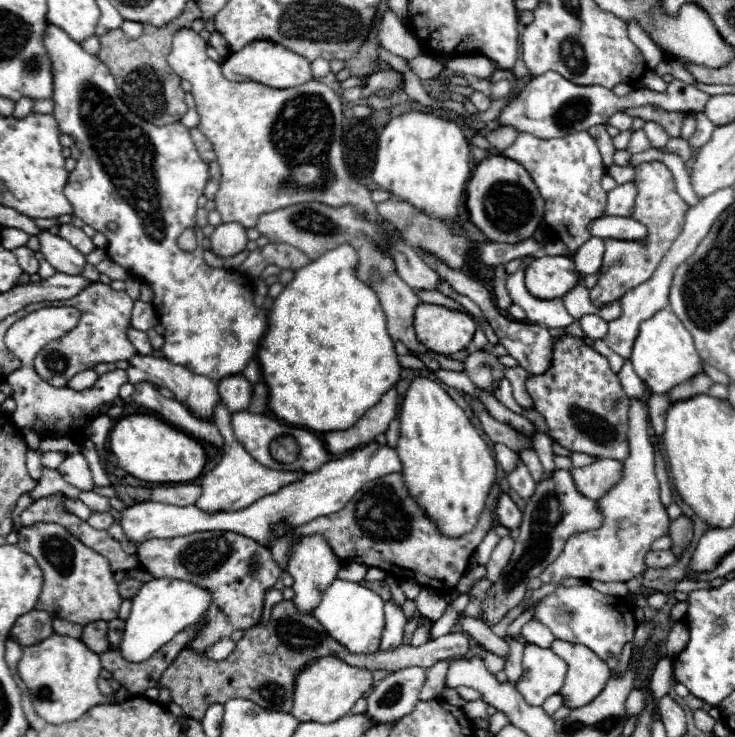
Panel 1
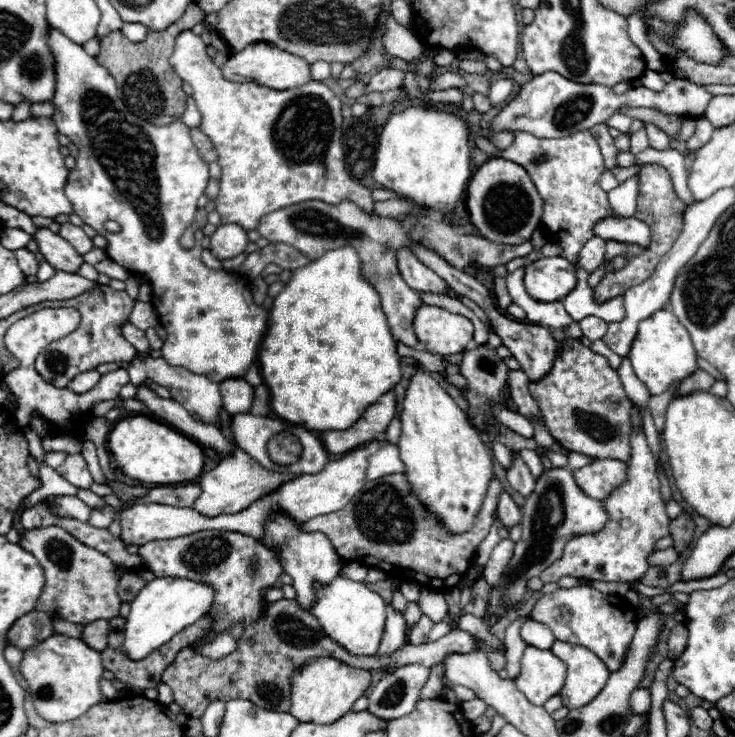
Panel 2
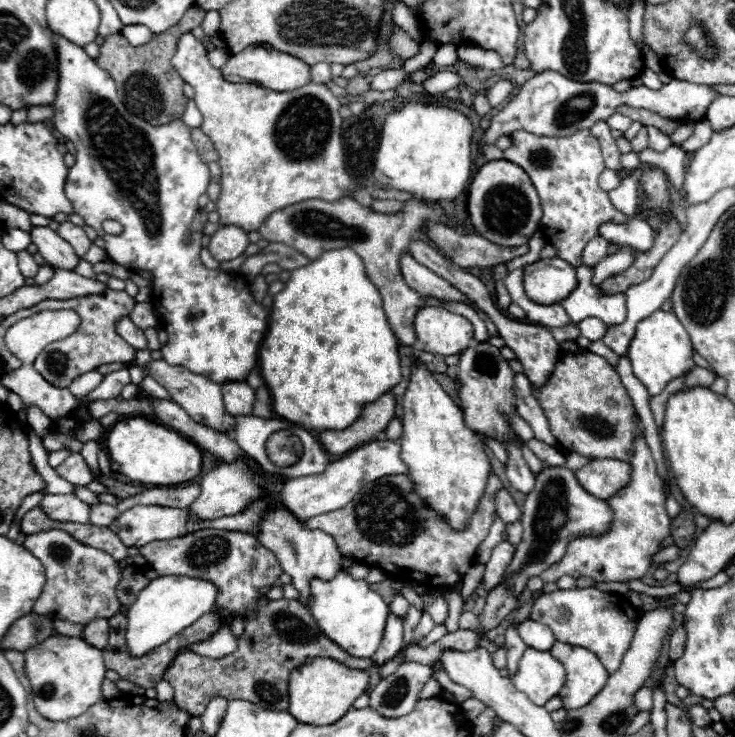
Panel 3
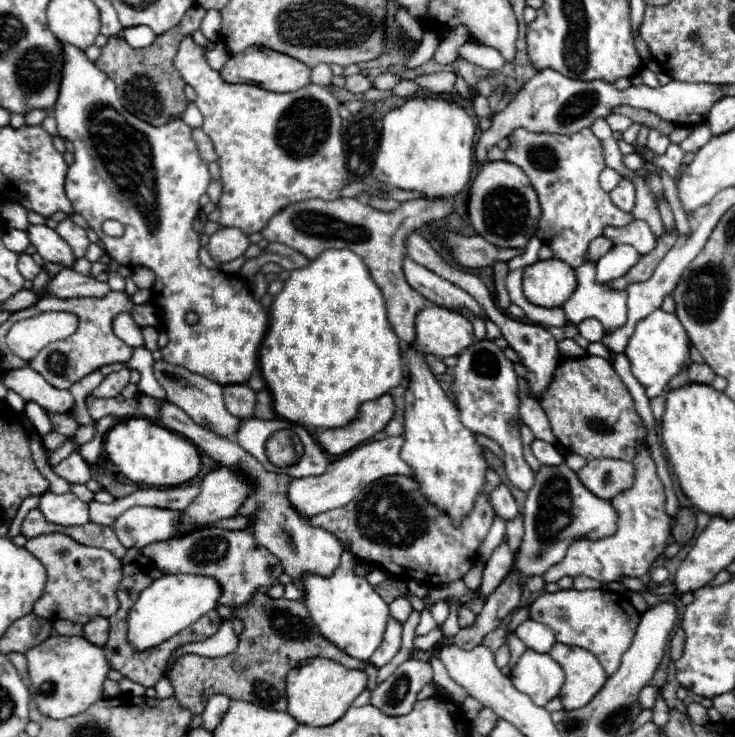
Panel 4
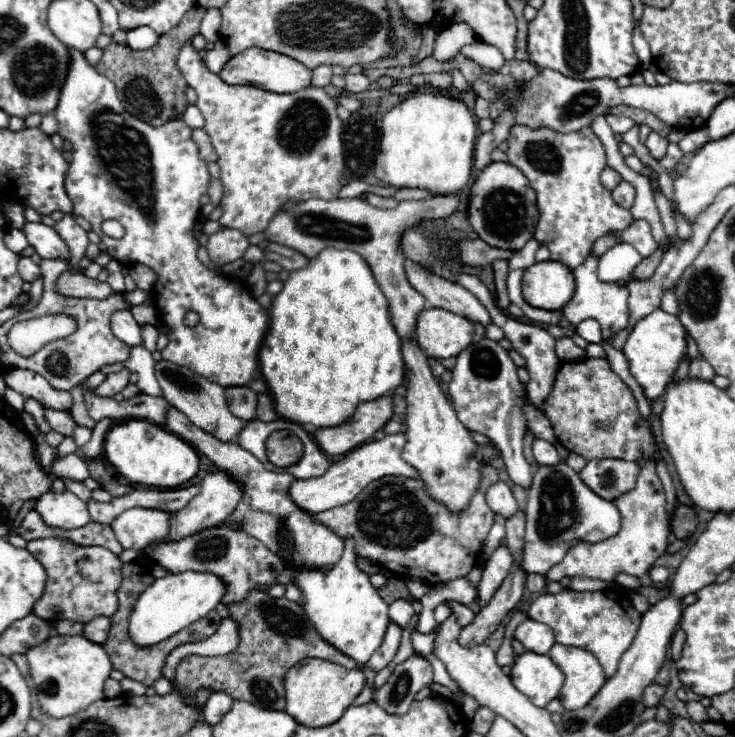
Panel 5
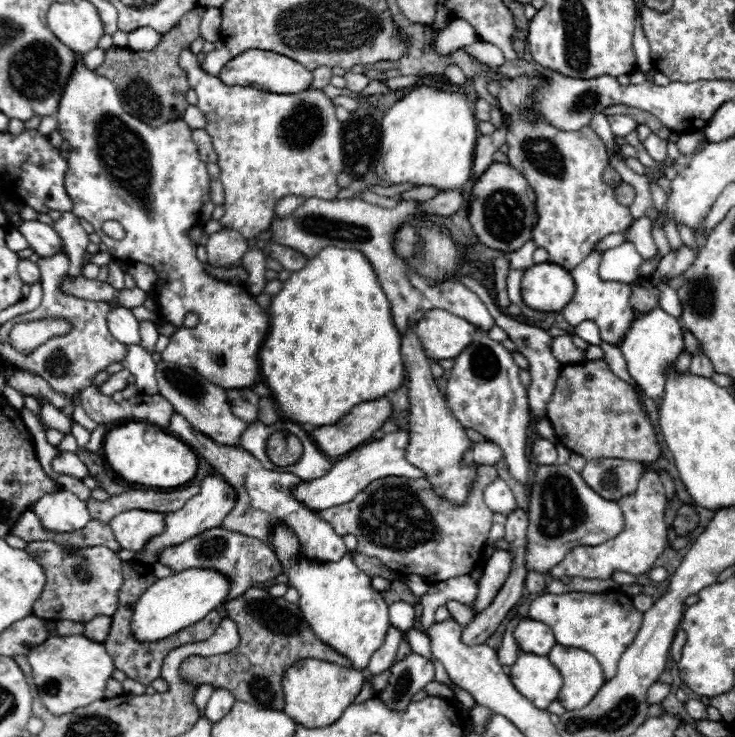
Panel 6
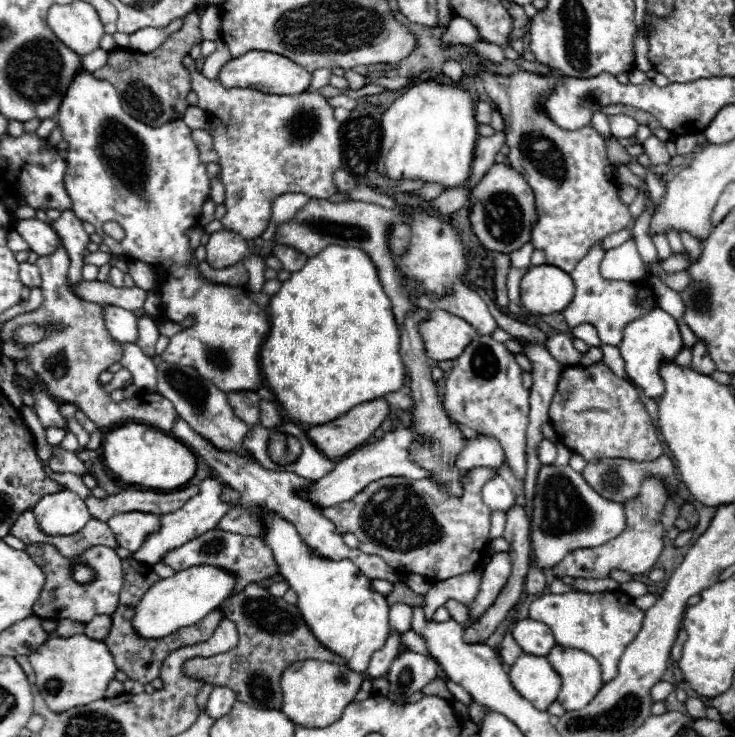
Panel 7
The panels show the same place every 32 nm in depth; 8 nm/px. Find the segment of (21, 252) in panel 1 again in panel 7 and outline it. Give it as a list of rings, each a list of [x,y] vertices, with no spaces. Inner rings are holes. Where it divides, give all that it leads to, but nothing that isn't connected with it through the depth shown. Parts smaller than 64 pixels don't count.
[[[22,262],[22,264],[20,264],[20,280],[22,280],[22,284],[28,286],[28,288],[40,288],[42,278],[40,278],[40,272],[38,272],[36,264]]]

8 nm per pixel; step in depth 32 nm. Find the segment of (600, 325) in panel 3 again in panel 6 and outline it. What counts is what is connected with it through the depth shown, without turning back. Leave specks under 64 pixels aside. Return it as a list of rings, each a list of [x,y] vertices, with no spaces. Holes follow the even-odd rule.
[[[582,322],[580,326],[576,326],[576,328],[574,328],[574,334],[576,334],[576,336],[580,336],[582,340],[586,340],[590,346],[592,346],[592,344],[596,344],[596,346],[600,346],[600,344],[602,344],[600,334],[598,334],[598,328],[596,328],[596,324],[594,324],[594,322]]]

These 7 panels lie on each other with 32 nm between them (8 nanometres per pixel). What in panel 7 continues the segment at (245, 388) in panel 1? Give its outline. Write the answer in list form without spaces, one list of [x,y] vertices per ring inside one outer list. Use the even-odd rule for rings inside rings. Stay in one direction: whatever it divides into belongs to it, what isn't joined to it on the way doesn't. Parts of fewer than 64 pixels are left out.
[[[234,392],[228,394],[228,402],[238,418],[248,426],[260,424],[260,396],[256,392]]]

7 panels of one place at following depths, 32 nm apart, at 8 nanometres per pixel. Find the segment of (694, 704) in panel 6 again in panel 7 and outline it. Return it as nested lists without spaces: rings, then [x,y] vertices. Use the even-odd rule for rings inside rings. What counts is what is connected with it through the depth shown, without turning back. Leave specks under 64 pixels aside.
[[[688,698],[686,700],[686,712],[692,716],[692,718],[706,718],[706,706],[702,700],[698,698]]]

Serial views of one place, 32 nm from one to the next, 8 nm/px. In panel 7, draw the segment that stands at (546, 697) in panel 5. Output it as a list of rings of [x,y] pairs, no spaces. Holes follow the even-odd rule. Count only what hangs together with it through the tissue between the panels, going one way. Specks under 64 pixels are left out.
[[[522,654],[510,670],[510,682],[534,708],[548,710],[560,692],[560,676],[546,658]]]

